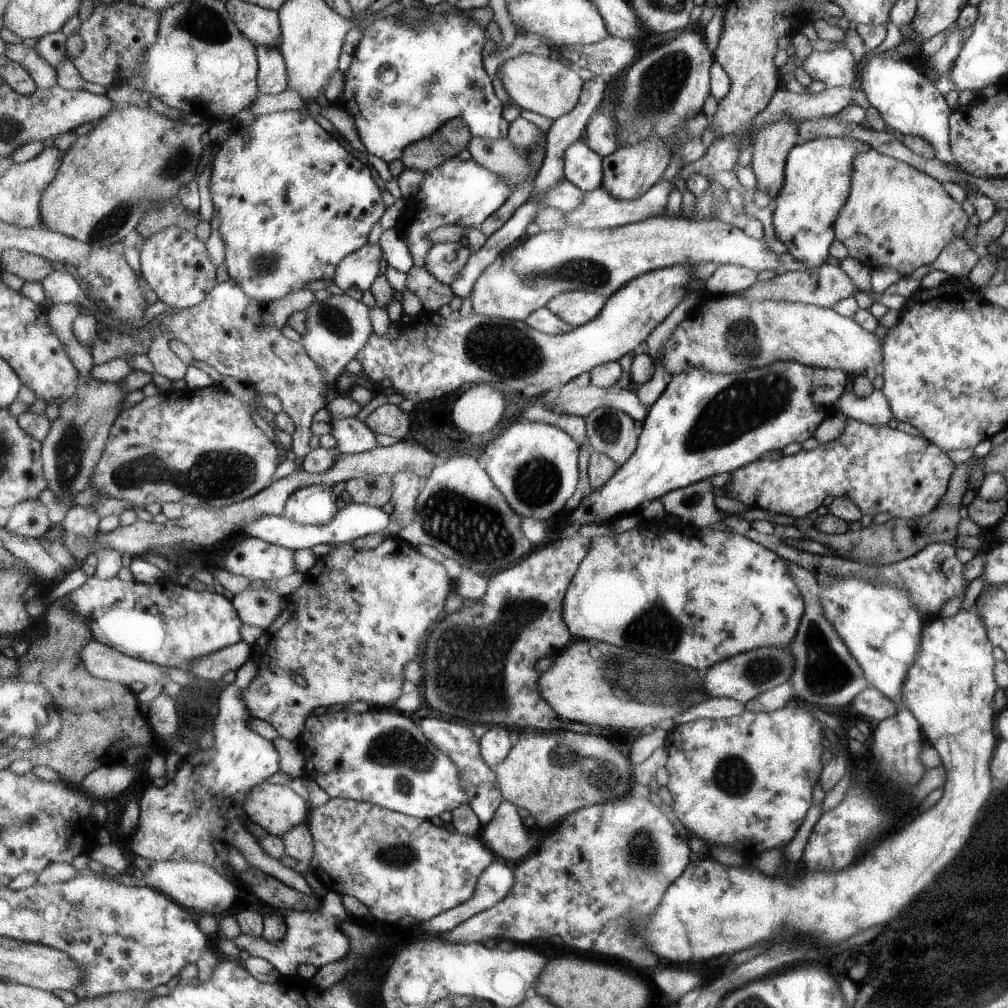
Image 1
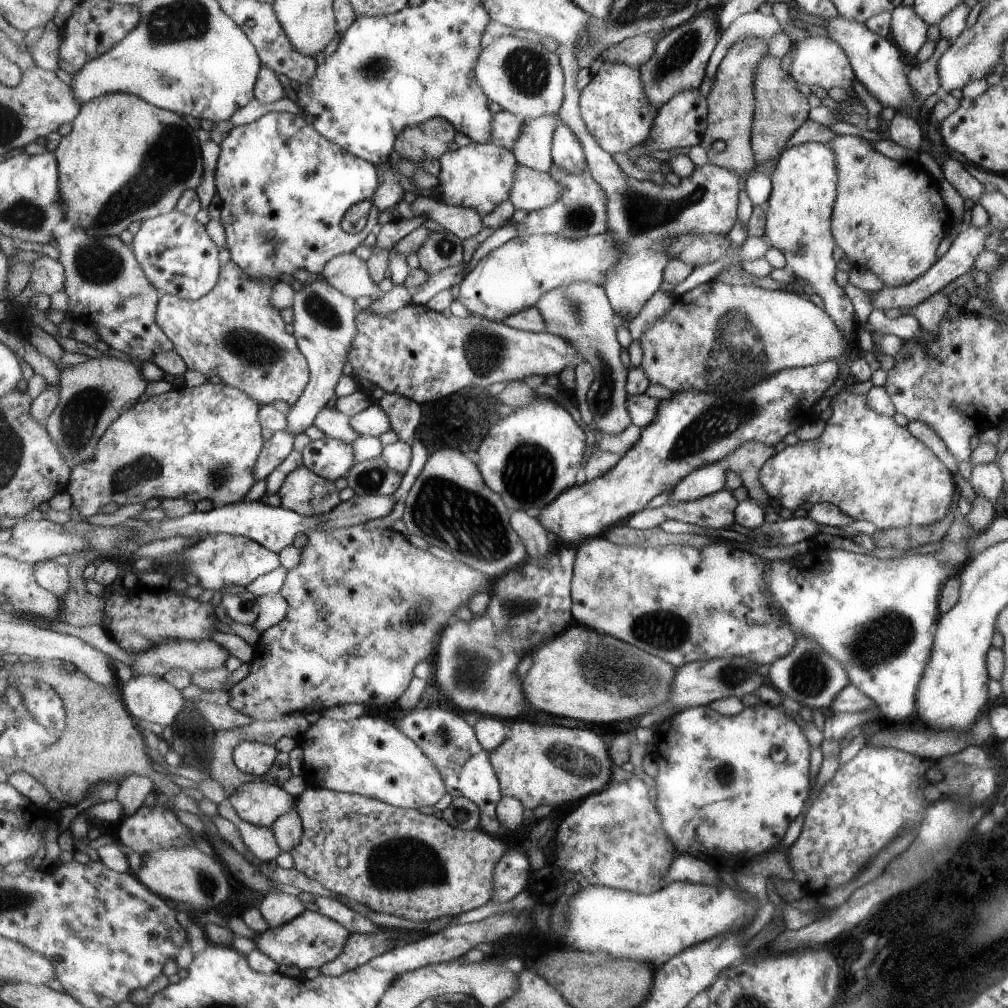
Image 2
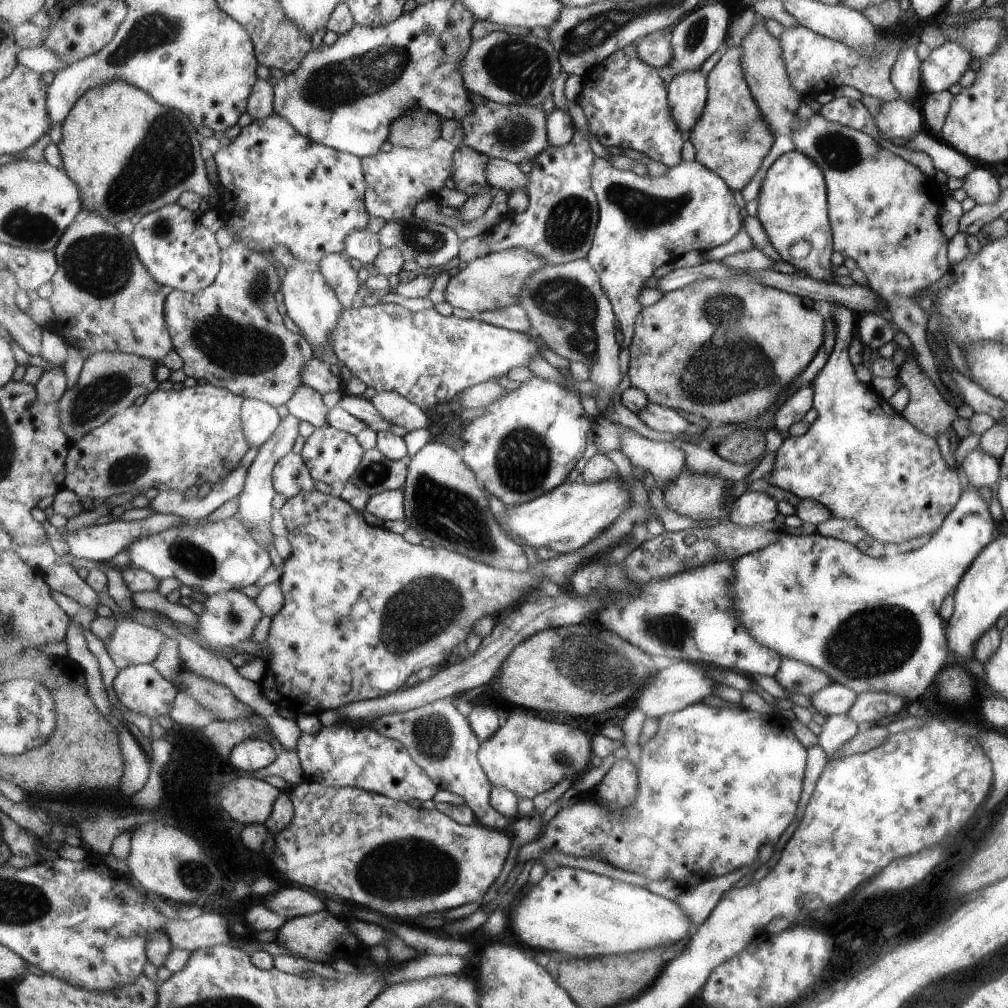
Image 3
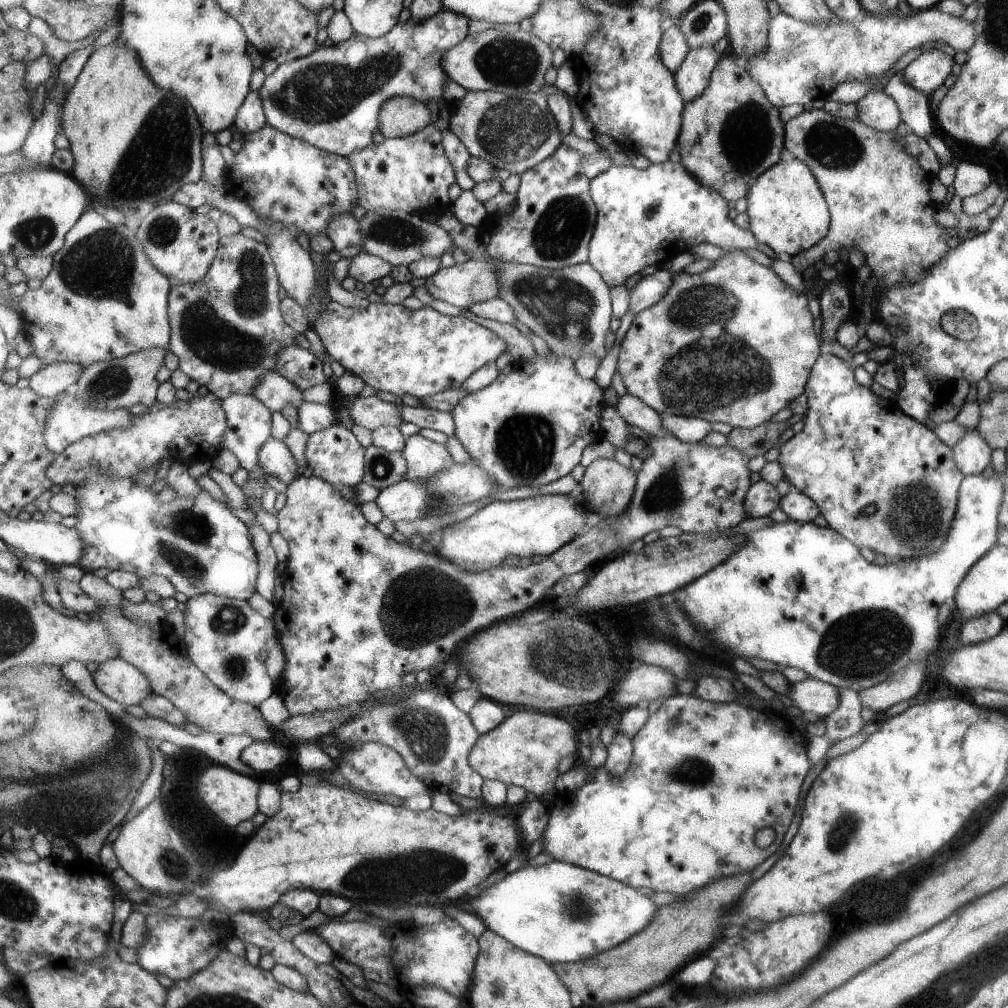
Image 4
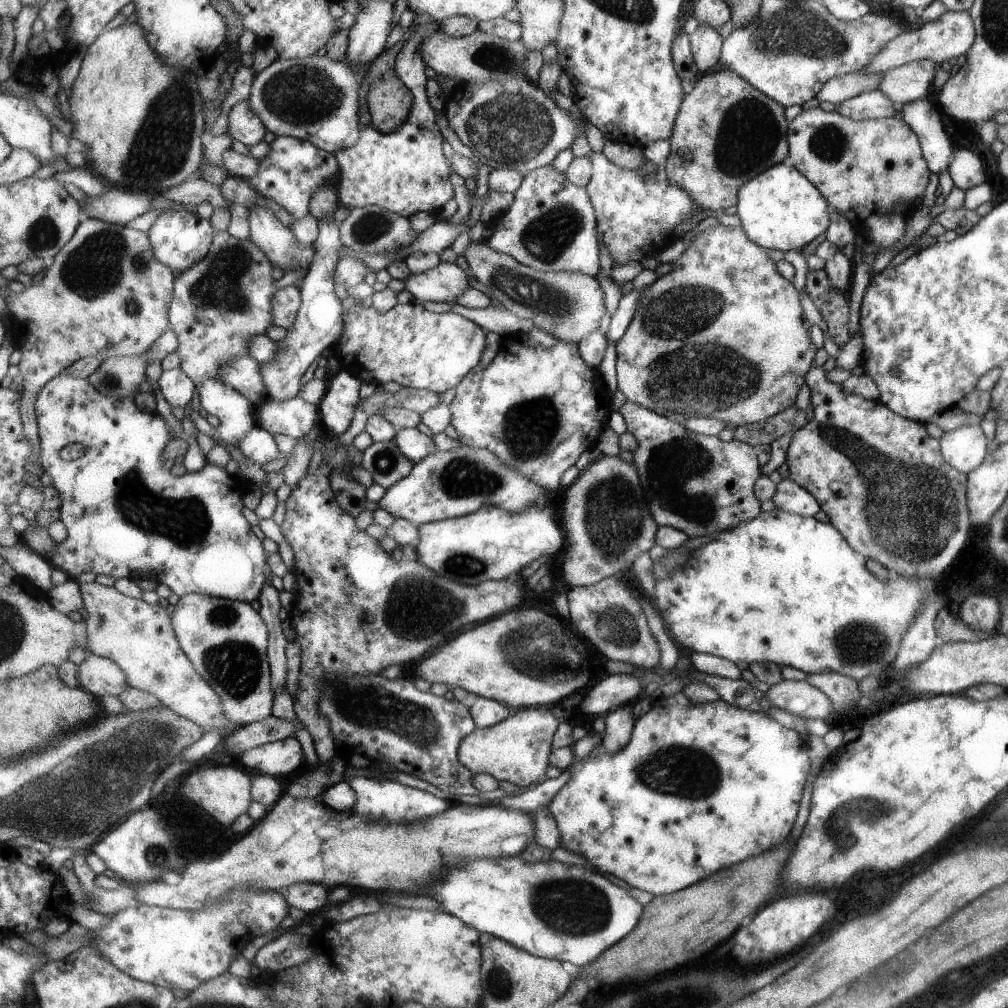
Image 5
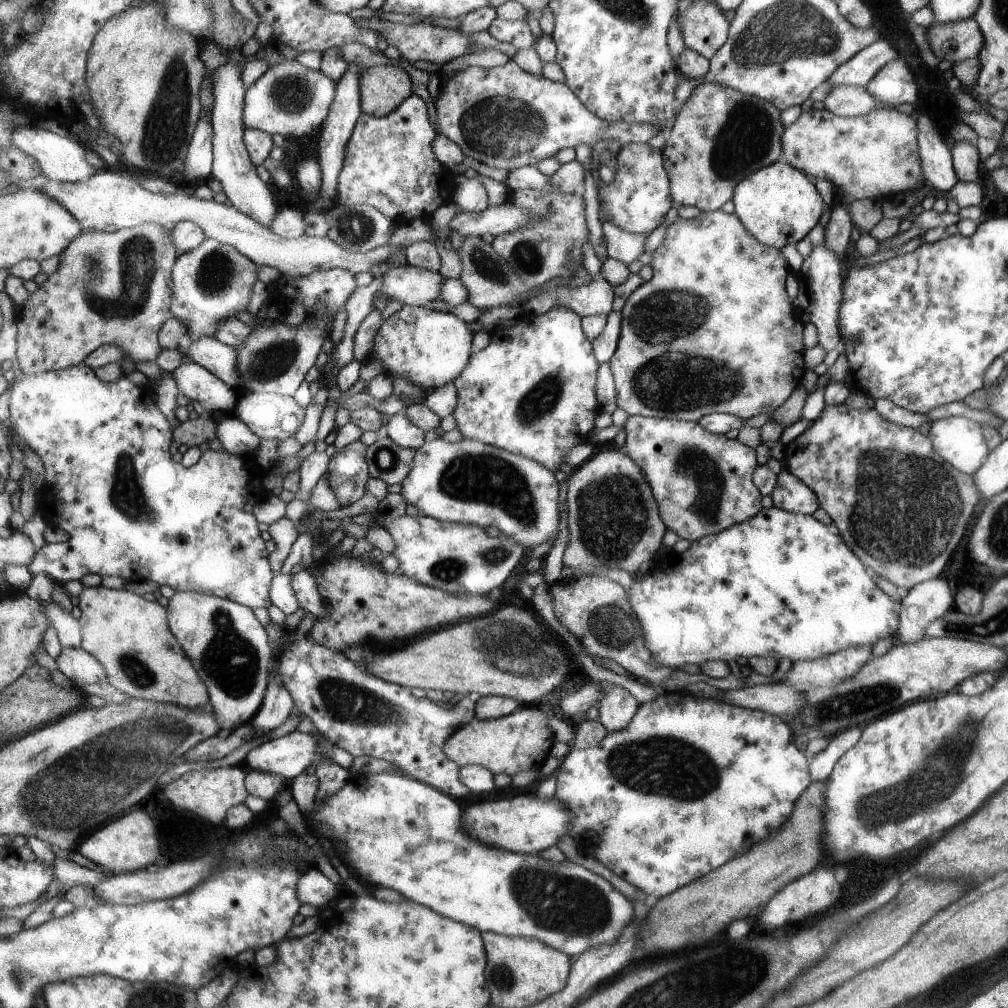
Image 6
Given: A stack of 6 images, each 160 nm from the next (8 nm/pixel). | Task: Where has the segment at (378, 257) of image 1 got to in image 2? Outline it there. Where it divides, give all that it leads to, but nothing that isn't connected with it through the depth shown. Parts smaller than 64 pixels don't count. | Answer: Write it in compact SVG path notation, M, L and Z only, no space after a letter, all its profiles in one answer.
M354 251L335 256L321 275L331 286L351 298L377 294L377 283L370 274L367 260L359 258Z

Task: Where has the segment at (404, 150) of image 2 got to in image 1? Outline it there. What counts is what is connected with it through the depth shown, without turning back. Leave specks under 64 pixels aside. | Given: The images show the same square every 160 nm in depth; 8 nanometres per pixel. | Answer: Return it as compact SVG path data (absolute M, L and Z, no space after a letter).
M457 118L441 127L434 135L411 143L403 151L402 162L407 169L433 171L449 159L466 156L467 148L473 139L466 120Z

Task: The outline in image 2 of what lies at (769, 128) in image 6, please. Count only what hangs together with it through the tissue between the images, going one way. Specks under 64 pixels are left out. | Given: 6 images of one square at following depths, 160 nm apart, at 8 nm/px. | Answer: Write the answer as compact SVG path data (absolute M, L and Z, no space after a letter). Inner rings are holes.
M744 38L735 42L721 61L715 82L709 92L708 107L710 127L703 137L703 148L707 151L709 162L720 167L727 167L737 176L747 177L753 173L753 168L758 164L754 151L750 145L750 136L753 134L755 111L754 82L756 65L767 53L767 43L762 38ZM723 140L726 143L724 151L717 152L713 142Z

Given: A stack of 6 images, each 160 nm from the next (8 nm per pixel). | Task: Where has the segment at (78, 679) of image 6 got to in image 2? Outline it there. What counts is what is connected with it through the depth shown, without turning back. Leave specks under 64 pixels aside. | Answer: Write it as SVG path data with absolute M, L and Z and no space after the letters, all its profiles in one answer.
M156 674L138 675L127 684L120 684L122 698L135 720L147 720L162 725L169 726L175 722L177 714L183 710L187 701L183 692L171 686L163 677Z

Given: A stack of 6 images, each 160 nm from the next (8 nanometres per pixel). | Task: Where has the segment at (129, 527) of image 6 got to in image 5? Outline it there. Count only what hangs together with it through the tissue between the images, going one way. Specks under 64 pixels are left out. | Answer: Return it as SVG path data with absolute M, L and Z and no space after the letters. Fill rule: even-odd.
M59 375L51 380L49 384L37 395L36 413L38 416L38 425L40 430L40 438L42 440L40 446L40 464L48 474L51 474L54 487L59 492L61 498L61 520L65 521L68 528L68 537L65 542L58 543L53 551L47 555L47 560L52 562L54 568L61 569L68 578L76 579L83 572L93 572L97 574L106 574L116 579L127 577L131 580L137 580L141 577L154 577L158 583L166 584L170 590L179 597L184 597L189 593L199 593L214 597L223 597L233 599L234 601L243 601L246 603L259 600L262 595L263 587L268 583L268 578L273 575L270 567L267 552L263 548L263 539L259 538L253 532L251 522L243 516L243 493L244 485L235 475L229 474L225 467L221 465L207 462L203 468L196 472L186 472L180 477L173 476L169 472L169 463L161 460L161 454L169 442L169 428L167 422L161 417L161 414L155 410L145 412L137 406L135 397L128 396L121 398L116 396L107 396L99 392L94 384L88 379L76 379L70 376ZM81 442L87 444L89 452L87 456L83 456L77 462L67 462L59 452L68 444Z

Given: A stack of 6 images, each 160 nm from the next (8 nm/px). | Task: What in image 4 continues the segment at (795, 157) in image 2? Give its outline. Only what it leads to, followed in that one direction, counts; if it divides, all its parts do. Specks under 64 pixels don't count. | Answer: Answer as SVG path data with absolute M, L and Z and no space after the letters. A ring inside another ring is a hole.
M799 159L778 160L753 181L745 198L749 231L777 257L788 259L807 251L829 232L829 205L810 168ZM827 350L815 360L814 366L811 367L810 378L807 379L804 395L806 396L806 411L803 418L804 426L800 432L795 433L791 438L782 443L776 458L783 471L783 479L788 482L789 486L796 487L800 493L803 493L817 505L821 516L823 516L829 528L838 532L842 537L846 537L853 544L860 547L865 546L874 552L879 552L879 554L883 554L888 560L895 558L919 558L920 556L927 556L935 552L945 542L947 530L953 518L957 502L957 487L963 476L961 470L954 463L952 450L941 443L923 423L913 420L901 411L896 402L877 397L868 386L861 386L854 379L854 372L847 364L847 361L842 360Z

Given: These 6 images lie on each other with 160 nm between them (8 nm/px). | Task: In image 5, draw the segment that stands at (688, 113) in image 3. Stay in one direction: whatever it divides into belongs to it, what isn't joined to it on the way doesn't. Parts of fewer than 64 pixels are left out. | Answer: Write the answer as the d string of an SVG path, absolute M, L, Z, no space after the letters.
M698 25L690 34L693 54L701 74L719 67L724 40L719 31L711 25Z

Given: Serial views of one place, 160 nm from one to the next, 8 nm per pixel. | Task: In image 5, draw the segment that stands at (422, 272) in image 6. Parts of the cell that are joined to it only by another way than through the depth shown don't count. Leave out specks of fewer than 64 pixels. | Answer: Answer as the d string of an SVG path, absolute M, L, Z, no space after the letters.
M442 261L427 272L412 274L406 281L407 288L419 300L445 302L454 305L469 289L469 277L455 263Z

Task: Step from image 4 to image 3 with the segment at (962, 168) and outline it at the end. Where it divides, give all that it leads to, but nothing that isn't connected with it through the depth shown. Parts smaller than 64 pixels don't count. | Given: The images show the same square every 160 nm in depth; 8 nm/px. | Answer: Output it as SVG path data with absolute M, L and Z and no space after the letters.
M973 168L961 180L961 189L975 202L975 205L993 204L999 199L1001 190L998 180L985 168Z

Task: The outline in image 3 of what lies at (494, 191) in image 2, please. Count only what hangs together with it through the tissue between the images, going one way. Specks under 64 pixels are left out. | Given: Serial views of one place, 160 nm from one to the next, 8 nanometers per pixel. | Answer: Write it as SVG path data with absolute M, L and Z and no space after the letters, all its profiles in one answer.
M465 143L457 145L453 156L453 178L456 191L465 192L468 197L483 194L491 188L487 176L487 166L491 164L491 156L483 154Z

